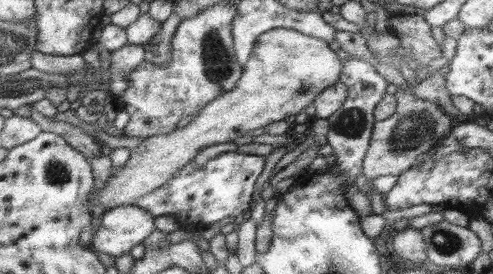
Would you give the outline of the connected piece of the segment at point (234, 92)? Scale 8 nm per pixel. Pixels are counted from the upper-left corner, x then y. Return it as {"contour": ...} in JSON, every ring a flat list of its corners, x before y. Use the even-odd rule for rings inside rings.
{"contour":[[273,28,259,34,255,45,252,47,249,59,242,67,242,75,237,81,235,88,209,101,192,121,183,125,181,129,175,129,171,133,155,135,143,139,135,151,130,153,129,159,123,163,117,171,110,173,109,179,98,190,91,190,88,199,93,204,99,204,103,212,120,206,133,206,140,197,151,193,168,179,171,179,184,165,194,161,195,156,202,149,209,148,214,144,230,143,236,137,255,134,263,127,285,120,290,115,303,112,307,105,314,102,315,97,329,87,339,82,342,63,339,62,337,54,317,37,305,35,294,29]]}

